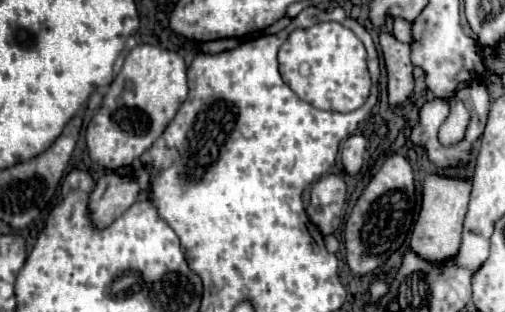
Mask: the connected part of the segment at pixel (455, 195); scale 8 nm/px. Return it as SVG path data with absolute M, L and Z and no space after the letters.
M428 173L424 179L424 191L422 191L422 209L412 233L410 247L414 253L418 253L426 261L444 261L458 253L460 237L462 237L462 221L466 215L468 199L470 199L472 179L462 177L446 177L438 173Z

